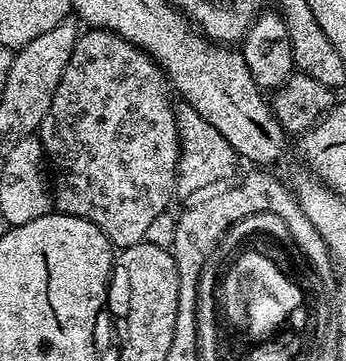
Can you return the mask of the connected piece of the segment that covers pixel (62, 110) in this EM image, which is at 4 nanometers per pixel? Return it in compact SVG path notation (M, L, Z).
M89 29L78 34L77 44L71 53L71 61L67 61L67 69L63 69L63 81L59 81L59 89L55 89L55 97L51 97L51 109L47 109L47 117L43 117L39 128L41 144L45 146L48 166L51 168L51 190L56 210L62 215L79 217L83 221L91 221L108 237L114 248L124 249L144 240L147 233L147 225L155 221L170 206L169 202L175 199L177 186L177 162L181 146L177 136L177 122L173 112L174 104L169 103L171 96L171 84L165 78L165 72L161 66L146 53L141 51L133 43L128 43L123 37L119 37L113 31Z

